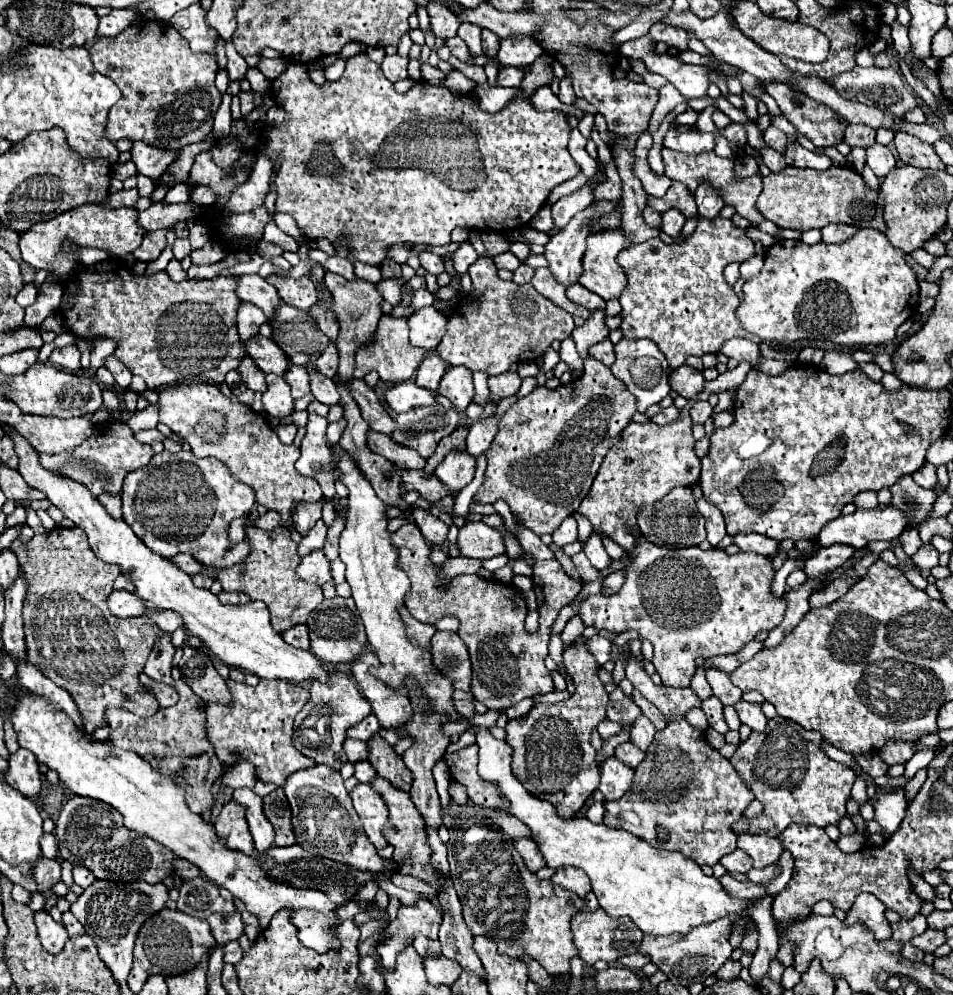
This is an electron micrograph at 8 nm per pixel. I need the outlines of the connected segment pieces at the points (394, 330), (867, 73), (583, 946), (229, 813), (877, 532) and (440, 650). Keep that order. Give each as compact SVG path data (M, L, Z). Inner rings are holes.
M382 316L380 326L376 330L374 342L368 346L362 346L356 352L356 370L354 378L364 378L368 372L376 370L380 374L380 380L386 384L400 384L410 380L410 376L416 372L420 362L424 360L426 350L414 348L408 342L408 322L406 318L392 318L392 316Z
M856 66L850 72L844 72L838 78L830 78L826 82L846 100L856 100L856 102L864 102L866 106L876 106L880 110L888 110L890 114L896 114L898 118L902 118L908 110L918 106L912 96L910 86L904 82L904 78L894 68L876 68L876 66L860 68L860 66Z
M604 910L576 914L576 918L572 918L572 934L574 934L574 944L580 952L580 958L592 966L598 960L614 962L620 956L634 954L644 934L640 934L640 930L618 930L618 928L620 928L620 920L604 914Z
M230 800L224 804L214 826L220 838L226 838L228 846L232 846L232 850L242 850L244 854L256 854L244 814L246 814L246 806Z
M894 506L862 510L858 508L850 516L840 516L828 522L818 534L818 544L828 548L832 544L848 544L852 548L864 548L872 540L894 540L904 532L904 514Z
M436 632L432 636L432 654L436 670L452 680L454 690L468 692L472 680L470 656L458 632Z

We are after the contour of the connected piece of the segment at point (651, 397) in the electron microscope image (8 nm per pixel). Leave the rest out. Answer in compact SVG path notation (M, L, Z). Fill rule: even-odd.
M624 338L614 346L614 354L616 354L616 362L612 364L612 374L628 386L628 392L634 394L638 412L644 414L648 406L658 404L662 398L666 398L670 394L670 390L668 390L670 366L668 366L664 354L660 354L660 350L656 350L654 342Z

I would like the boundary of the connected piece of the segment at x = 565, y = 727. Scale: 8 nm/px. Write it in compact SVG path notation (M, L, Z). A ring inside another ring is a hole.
M578 638L562 656L566 672L572 676L576 692L558 704L536 704L526 716L508 720L506 742L512 748L512 772L524 788L554 804L560 818L574 818L584 802L598 790L600 768L596 766L596 750L590 744L592 730L606 718L608 692L598 678L598 664L590 656L586 638Z

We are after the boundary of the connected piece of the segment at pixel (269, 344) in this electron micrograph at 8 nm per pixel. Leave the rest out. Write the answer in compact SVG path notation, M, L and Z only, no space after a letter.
M254 336L248 342L244 342L246 354L254 360L256 368L260 368L264 374L278 374L282 376L288 368L288 358L284 358L284 352L272 342L272 338Z

